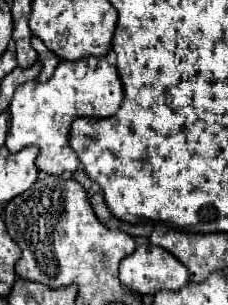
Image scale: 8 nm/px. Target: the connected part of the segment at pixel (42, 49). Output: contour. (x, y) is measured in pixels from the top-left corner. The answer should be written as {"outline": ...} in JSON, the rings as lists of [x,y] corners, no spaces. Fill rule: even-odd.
{"outline":[[[33,36],[31,44],[33,44],[33,48],[37,50],[39,60],[43,62],[43,70],[41,70],[41,74],[39,74],[39,82],[47,82],[47,80],[51,78],[51,74],[55,72],[57,64],[61,62],[61,58],[59,58],[57,54],[53,54],[51,50],[47,50],[47,46],[41,42],[41,38],[35,38],[35,36]]]}

